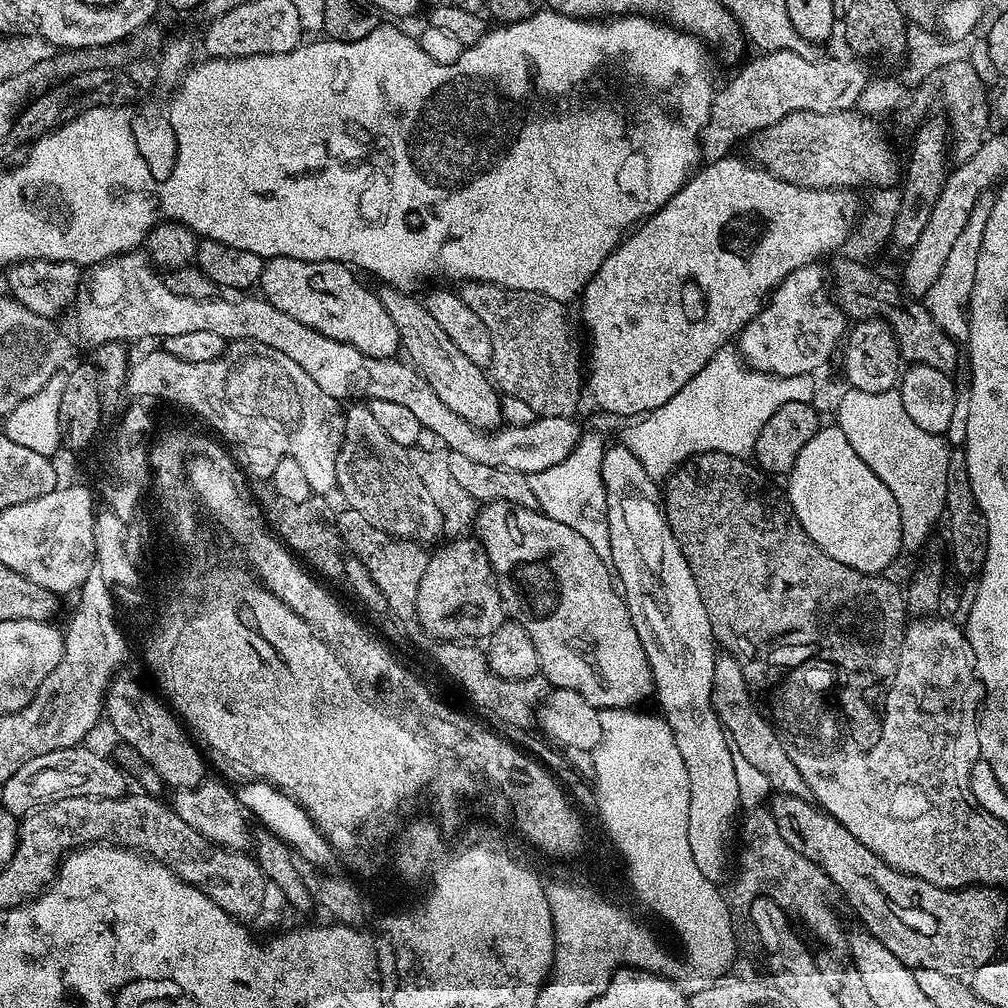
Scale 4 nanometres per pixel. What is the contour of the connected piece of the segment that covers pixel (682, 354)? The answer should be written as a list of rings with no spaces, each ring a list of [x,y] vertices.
[[[729,154],[722,160],[713,160],[705,163],[695,174],[689,176],[688,181],[647,220],[643,221],[631,234],[625,235],[619,246],[608,255],[606,262],[598,266],[598,270],[590,278],[582,295],[579,297],[580,312],[584,315],[584,324],[588,327],[588,336],[592,339],[592,365],[586,368],[586,404],[597,408],[600,412],[609,412],[612,416],[632,416],[639,418],[653,412],[658,406],[662,406],[714,354],[718,354],[720,348],[729,347],[739,337],[743,328],[764,309],[773,290],[778,287],[781,280],[786,278],[794,270],[804,268],[807,264],[815,264],[827,252],[839,253],[841,246],[854,231],[854,221],[857,219],[856,200],[851,196],[851,191],[844,188],[803,188],[794,186],[790,182],[782,182],[774,178],[766,169],[759,167],[747,159],[735,160],[735,155]]]

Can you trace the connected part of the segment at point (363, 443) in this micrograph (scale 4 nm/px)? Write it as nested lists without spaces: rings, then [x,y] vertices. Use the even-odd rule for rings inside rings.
[[[356,402],[351,405],[352,409],[344,412],[344,437],[338,450],[336,459],[336,488],[344,495],[344,504],[353,508],[368,518],[378,530],[401,540],[415,541],[419,545],[428,546],[431,540],[443,537],[443,516],[429,492],[422,486],[422,481],[415,473],[414,466],[410,464],[408,449],[398,446],[378,426],[374,414],[370,414],[367,403]]]

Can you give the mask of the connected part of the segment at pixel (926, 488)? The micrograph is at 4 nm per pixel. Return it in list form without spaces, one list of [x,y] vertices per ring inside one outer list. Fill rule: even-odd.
[[[848,388],[838,404],[836,424],[856,454],[890,489],[898,502],[902,523],[903,549],[923,546],[939,516],[945,513],[945,488],[951,445],[939,433],[922,430],[908,415],[897,389],[867,393]]]

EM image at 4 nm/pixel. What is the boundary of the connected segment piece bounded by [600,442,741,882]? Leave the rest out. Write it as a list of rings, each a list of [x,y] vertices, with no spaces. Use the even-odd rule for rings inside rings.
[[[617,442],[613,448],[605,447],[600,473],[602,486],[606,490],[606,518],[612,555],[610,568],[630,610],[634,630],[638,630],[638,638],[642,638],[642,650],[646,650],[652,671],[654,700],[660,703],[659,715],[673,732],[678,754],[682,754],[682,762],[690,778],[688,841],[690,854],[694,854],[694,869],[706,874],[708,880],[720,882],[728,872],[728,859],[734,856],[734,837],[738,832],[736,812],[741,811],[741,804],[734,772],[733,747],[727,732],[720,725],[718,714],[712,708],[713,662],[718,654],[718,645],[712,635],[706,606],[702,606],[702,594],[698,594],[694,574],[690,574],[690,566],[664,515],[662,492],[657,481],[646,474],[646,466],[638,462],[638,458],[623,442]]]

